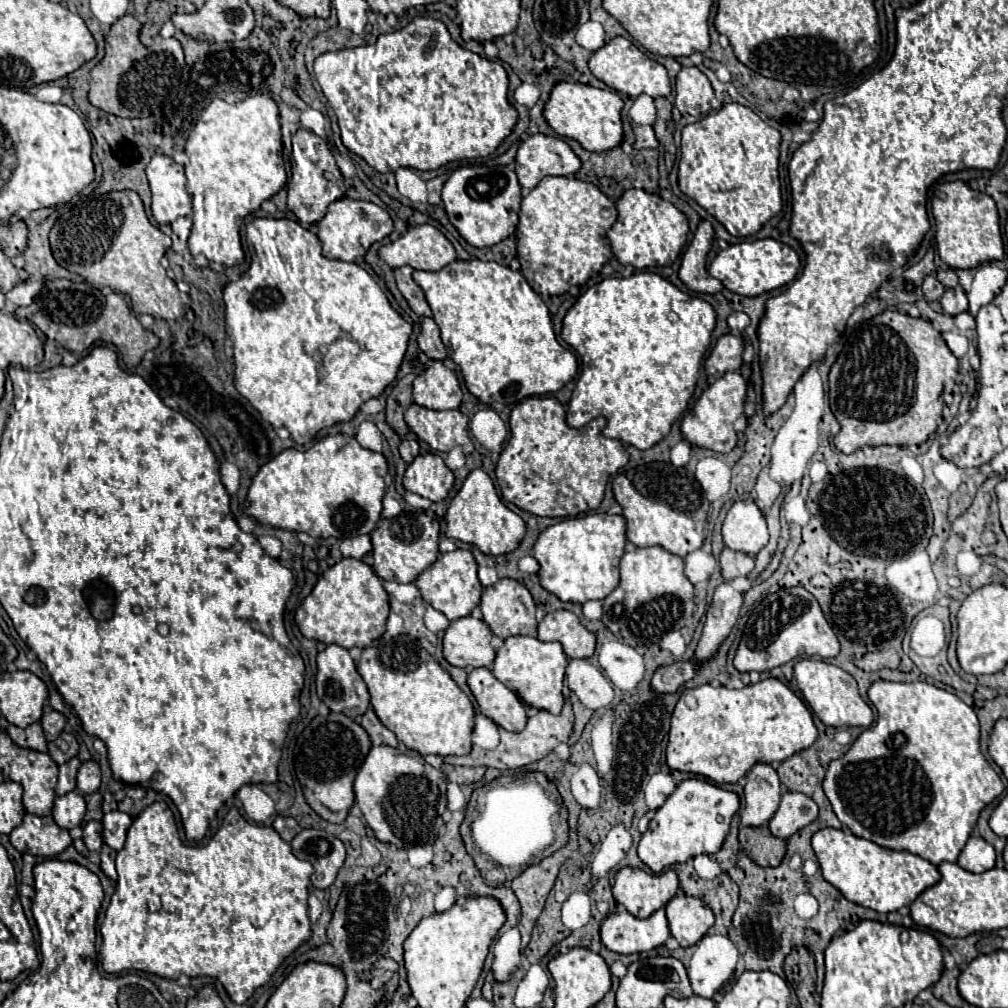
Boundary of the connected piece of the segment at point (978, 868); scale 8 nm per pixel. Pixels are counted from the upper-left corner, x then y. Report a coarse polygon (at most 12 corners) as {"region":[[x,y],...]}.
{"region":[[970,837],[958,865],[984,873],[996,863],[996,853],[982,837]]}

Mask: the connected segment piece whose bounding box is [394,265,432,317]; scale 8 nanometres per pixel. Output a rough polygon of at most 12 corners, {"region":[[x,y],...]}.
{"region":[[398,267],[396,285],[412,311],[432,317],[424,291],[412,279],[412,267]]}

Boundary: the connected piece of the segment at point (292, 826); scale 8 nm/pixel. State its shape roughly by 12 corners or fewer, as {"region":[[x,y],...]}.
{"region":[[276,817],[274,829],[284,841],[298,835],[300,825],[292,817]]}

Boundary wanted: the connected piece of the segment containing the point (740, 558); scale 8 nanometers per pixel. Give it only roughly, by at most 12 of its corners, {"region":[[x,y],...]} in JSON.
{"region":[[724,547],[720,567],[726,581],[746,577],[754,555]]}

